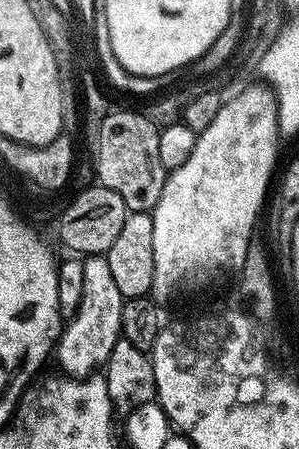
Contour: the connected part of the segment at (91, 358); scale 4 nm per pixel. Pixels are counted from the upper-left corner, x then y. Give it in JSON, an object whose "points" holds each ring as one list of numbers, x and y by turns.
{"points":[[88,255,83,260,85,282,81,289,79,309,70,317,71,325,64,327,59,333,57,356,64,373,76,378,92,375,107,363,109,354,115,343,123,335,121,330,121,310,123,295,117,290,117,281,109,270,106,255]]}

